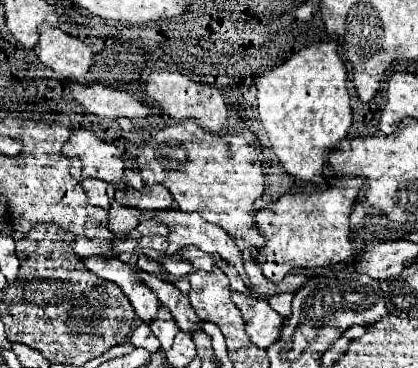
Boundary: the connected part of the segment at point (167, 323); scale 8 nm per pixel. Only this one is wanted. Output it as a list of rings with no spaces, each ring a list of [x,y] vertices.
[[[160,306],[160,312],[158,312],[154,324],[150,324],[150,328],[152,328],[154,336],[156,336],[156,338],[160,340],[160,344],[162,344],[160,350],[162,350],[162,352],[168,352],[168,350],[172,348],[174,336],[178,334],[178,326],[176,326],[172,314],[170,314],[166,308]]]

